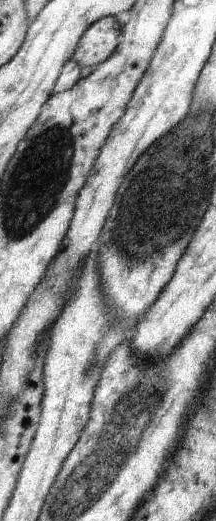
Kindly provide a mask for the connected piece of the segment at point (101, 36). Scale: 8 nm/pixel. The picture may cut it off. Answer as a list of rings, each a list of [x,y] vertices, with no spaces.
[[[104,17],[96,21],[84,33],[74,58],[82,67],[99,66],[119,49],[122,31],[122,25],[114,17]]]

